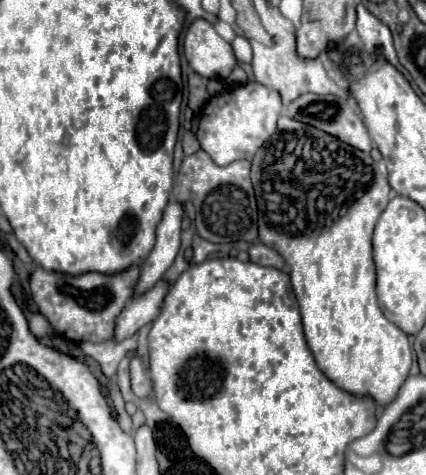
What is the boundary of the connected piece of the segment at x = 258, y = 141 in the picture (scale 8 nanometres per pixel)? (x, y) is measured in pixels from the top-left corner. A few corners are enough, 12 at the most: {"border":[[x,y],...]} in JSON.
{"border":[[256,81],[204,107],[198,143],[216,165],[272,137],[280,93]]}

